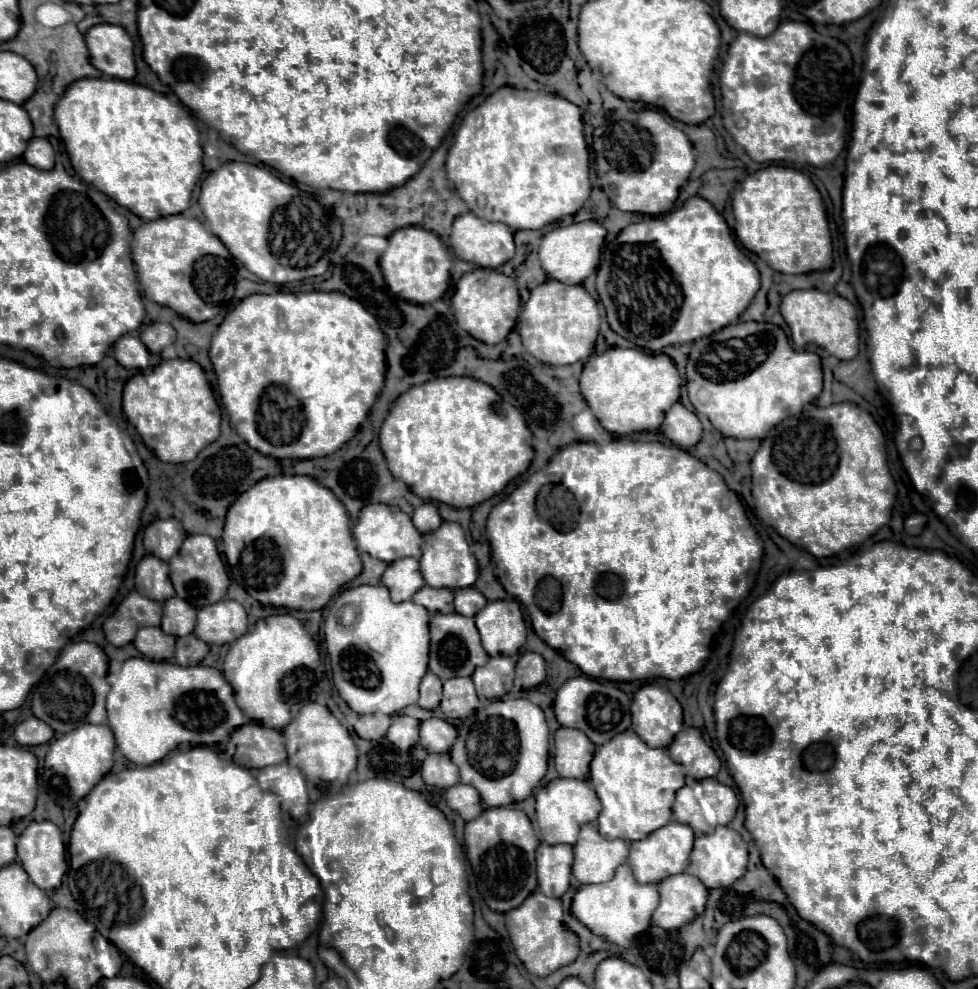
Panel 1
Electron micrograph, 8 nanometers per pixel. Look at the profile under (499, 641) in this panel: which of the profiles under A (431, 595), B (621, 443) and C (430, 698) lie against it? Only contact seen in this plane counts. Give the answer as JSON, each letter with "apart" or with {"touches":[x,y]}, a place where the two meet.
{"A":"apart","B":{"touches":[519,604]},"C":"apart"}

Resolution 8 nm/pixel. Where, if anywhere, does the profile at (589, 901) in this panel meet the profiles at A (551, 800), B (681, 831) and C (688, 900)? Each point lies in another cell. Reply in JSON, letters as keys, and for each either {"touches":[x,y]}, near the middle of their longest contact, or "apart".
{"A":"apart","B":{"touches":[637,879]},"C":{"touches":[657,905]}}

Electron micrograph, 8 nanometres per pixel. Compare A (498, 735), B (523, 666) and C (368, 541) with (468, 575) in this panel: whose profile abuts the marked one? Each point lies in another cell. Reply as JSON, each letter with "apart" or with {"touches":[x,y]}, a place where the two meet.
{"A":"apart","B":"apart","C":{"touches":[421,547]}}

